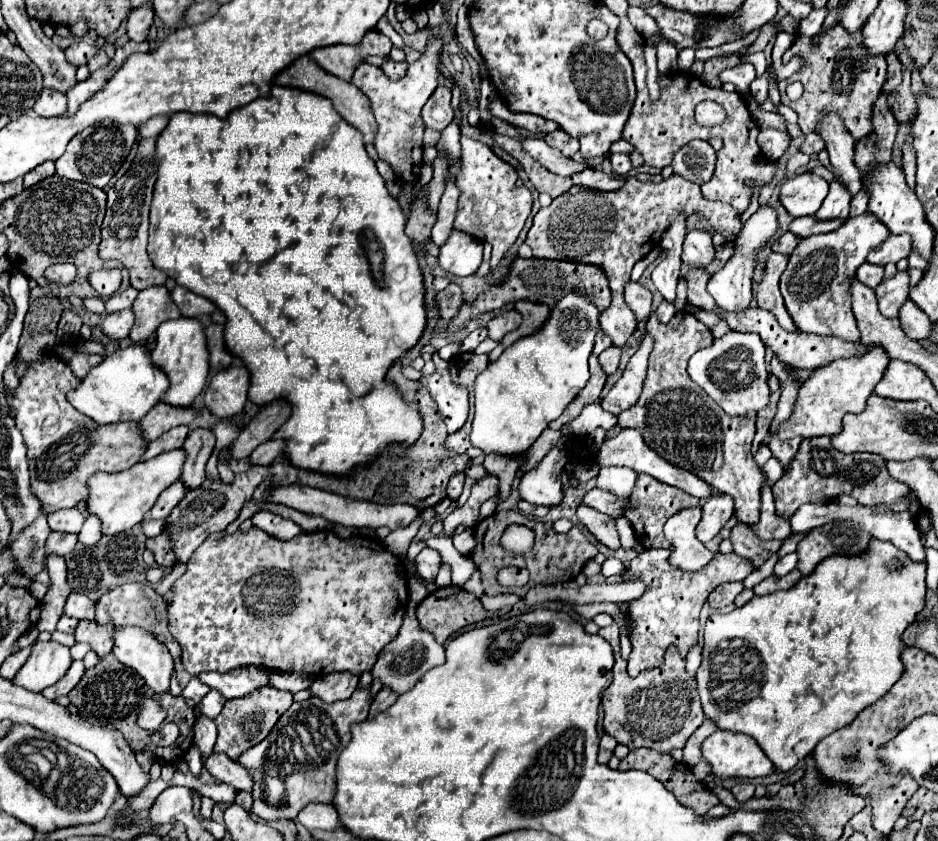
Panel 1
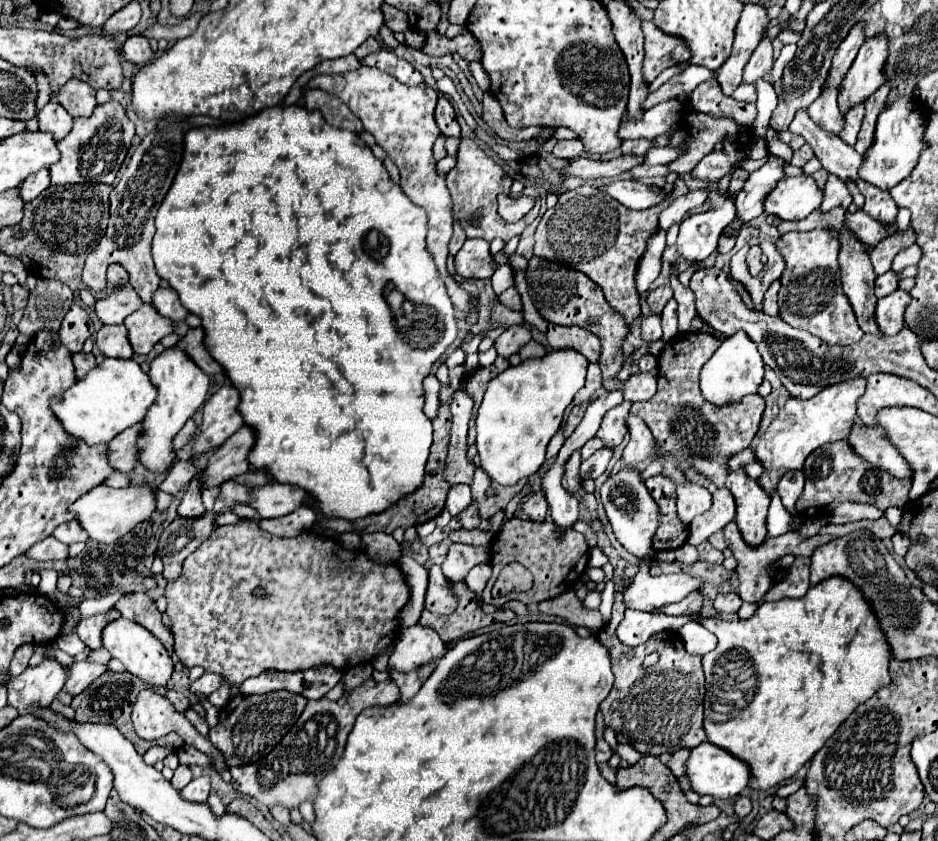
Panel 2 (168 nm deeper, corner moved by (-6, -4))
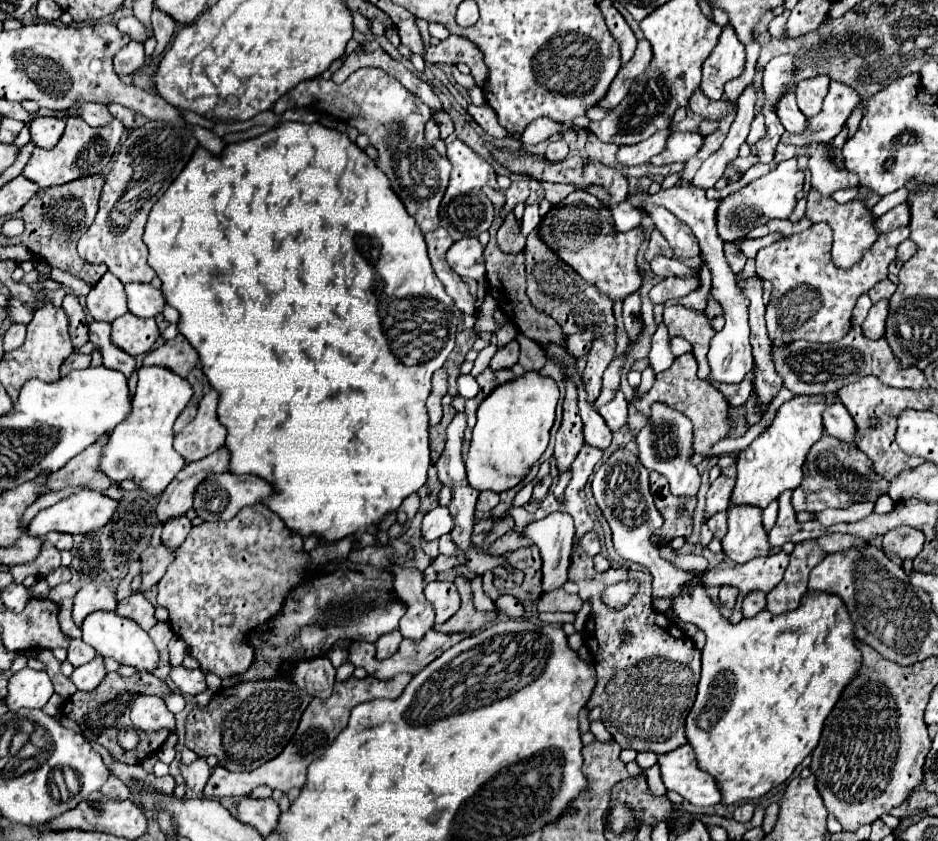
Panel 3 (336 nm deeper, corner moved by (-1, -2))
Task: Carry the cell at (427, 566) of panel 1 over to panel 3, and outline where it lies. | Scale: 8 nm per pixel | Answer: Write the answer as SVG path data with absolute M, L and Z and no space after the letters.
M427 582L425 598L431 602L435 610L435 624L447 622L459 610L459 592L453 582Z

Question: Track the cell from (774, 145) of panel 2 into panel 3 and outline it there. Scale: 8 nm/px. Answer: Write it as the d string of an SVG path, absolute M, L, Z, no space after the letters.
M757 112L755 120L753 120L753 126L751 126L751 134L747 138L747 144L749 146L755 146L759 140L765 138L765 122L763 122L763 114Z

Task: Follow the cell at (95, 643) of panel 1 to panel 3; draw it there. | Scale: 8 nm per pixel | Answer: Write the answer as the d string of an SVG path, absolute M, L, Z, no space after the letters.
M83 586L73 598L73 620L77 626L97 610L115 610L115 592L107 586Z

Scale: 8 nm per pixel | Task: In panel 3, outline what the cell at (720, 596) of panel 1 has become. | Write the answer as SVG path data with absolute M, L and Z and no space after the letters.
M723 586L721 592L719 592L719 602L721 602L721 606L725 606L725 608L733 608L733 606L735 606L735 598L737 598L737 594L739 594L737 588L733 588L733 586Z

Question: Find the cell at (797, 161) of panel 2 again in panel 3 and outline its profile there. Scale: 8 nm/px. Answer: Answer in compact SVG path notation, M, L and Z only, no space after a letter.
M779 143L775 151L775 158L773 160L773 164L777 165L782 161L792 159L794 157L796 157L795 146Z

